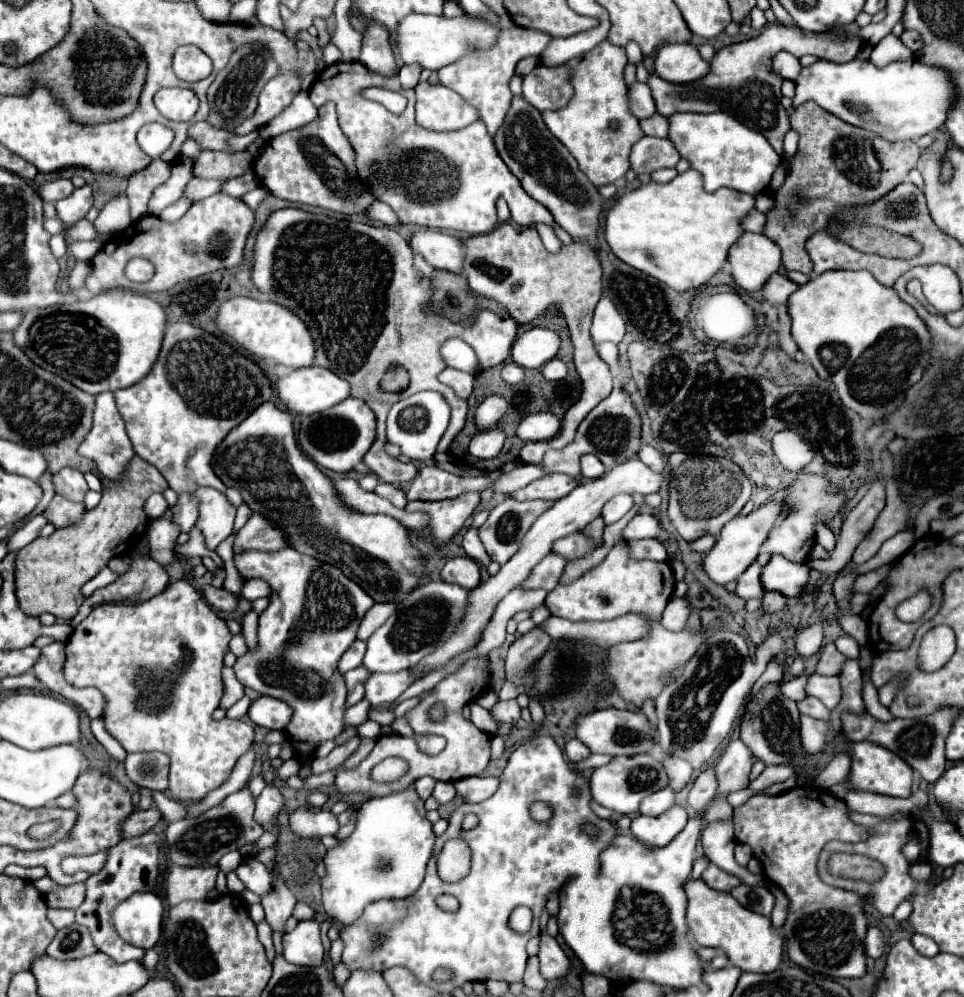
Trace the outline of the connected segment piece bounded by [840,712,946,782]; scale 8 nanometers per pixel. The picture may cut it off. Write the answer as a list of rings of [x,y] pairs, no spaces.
[[[842,712],[842,732],[846,734],[848,740],[852,742],[874,742],[890,752],[896,752],[906,760],[912,770],[922,774],[926,782],[936,782],[944,770],[946,770],[946,758],[944,758],[944,726],[930,726],[930,714],[924,720],[890,720],[890,722],[880,722],[868,712],[864,714],[854,714],[854,712]]]

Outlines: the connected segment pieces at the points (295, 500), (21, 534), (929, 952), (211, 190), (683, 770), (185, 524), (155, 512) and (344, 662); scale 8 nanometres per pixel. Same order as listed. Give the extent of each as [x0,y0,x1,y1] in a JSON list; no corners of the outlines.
[[212,402,424,602],[7,514,48,552],[912,934,940,956],[184,178,226,200],[662,756,692,792],[172,494,198,534],[146,494,168,520],[338,640,366,674]]

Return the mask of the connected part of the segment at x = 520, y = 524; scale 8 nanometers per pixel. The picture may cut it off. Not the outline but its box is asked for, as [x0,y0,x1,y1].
[484,498,556,564]

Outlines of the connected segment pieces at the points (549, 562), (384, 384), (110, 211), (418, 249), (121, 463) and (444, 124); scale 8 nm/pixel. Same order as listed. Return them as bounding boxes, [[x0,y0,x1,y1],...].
[[520,552,566,592],[380,368,408,392],[94,194,132,234],[408,228,462,270],[78,392,134,482],[416,82,478,132]]

